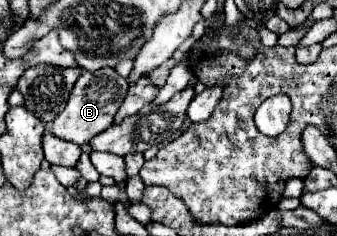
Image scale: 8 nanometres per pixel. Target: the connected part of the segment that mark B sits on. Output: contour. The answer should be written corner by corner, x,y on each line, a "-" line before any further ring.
104,68
104,70
96,70
96,72
82,72
72,88
72,94
66,102
66,108
50,124
52,134
60,140
68,140
78,146
88,144
96,134
104,132
106,128
110,128
114,124
114,114
118,112
120,104
124,102
126,92
128,92
128,82
126,82
126,78
118,76
114,68

